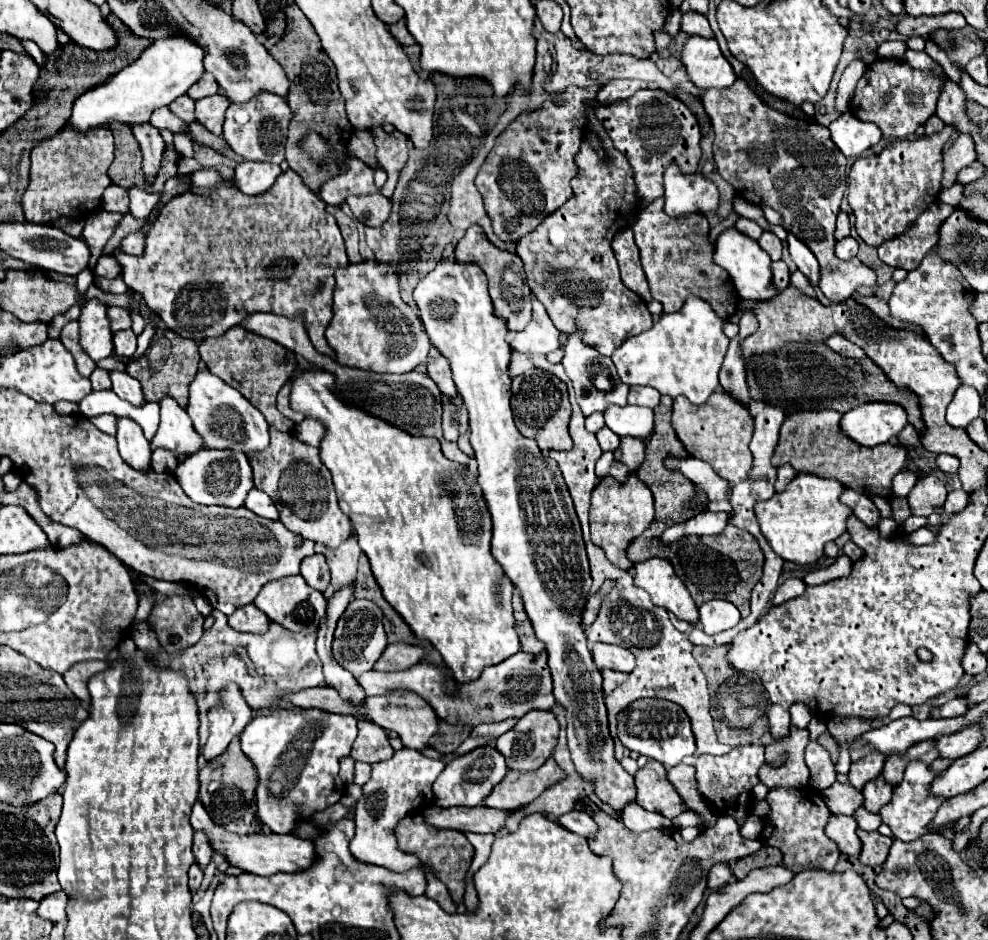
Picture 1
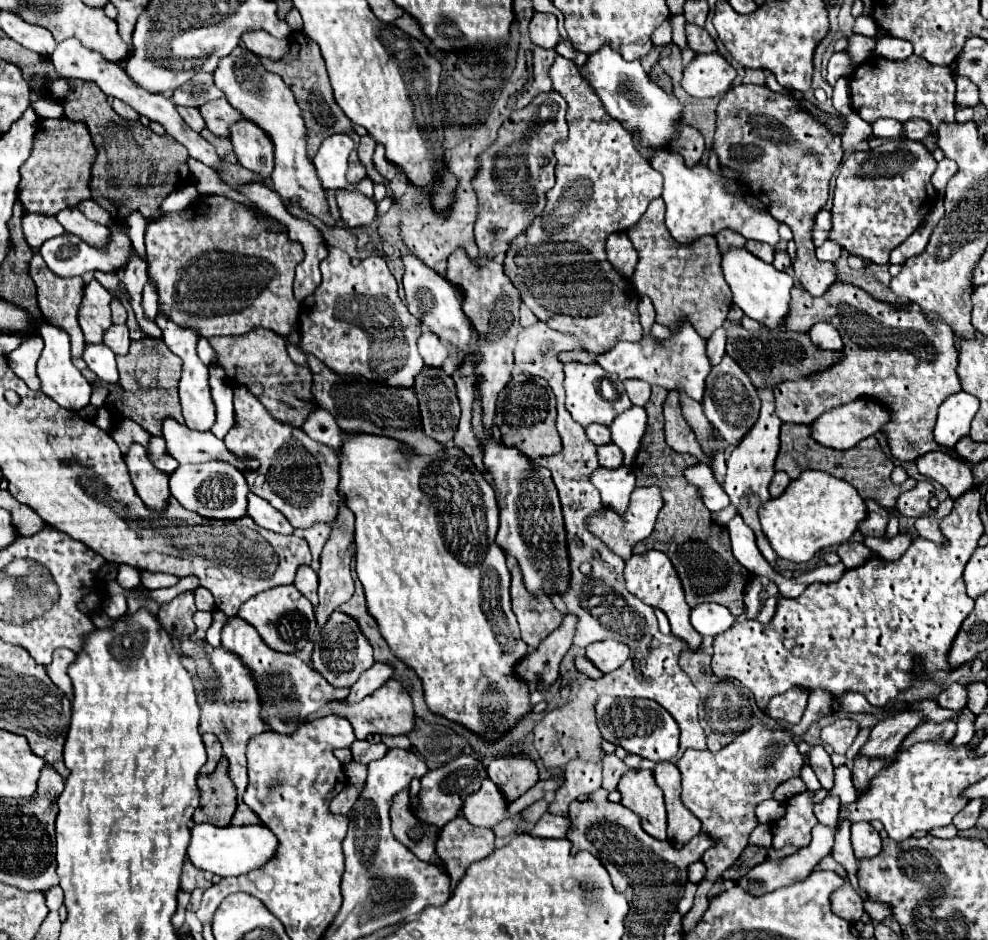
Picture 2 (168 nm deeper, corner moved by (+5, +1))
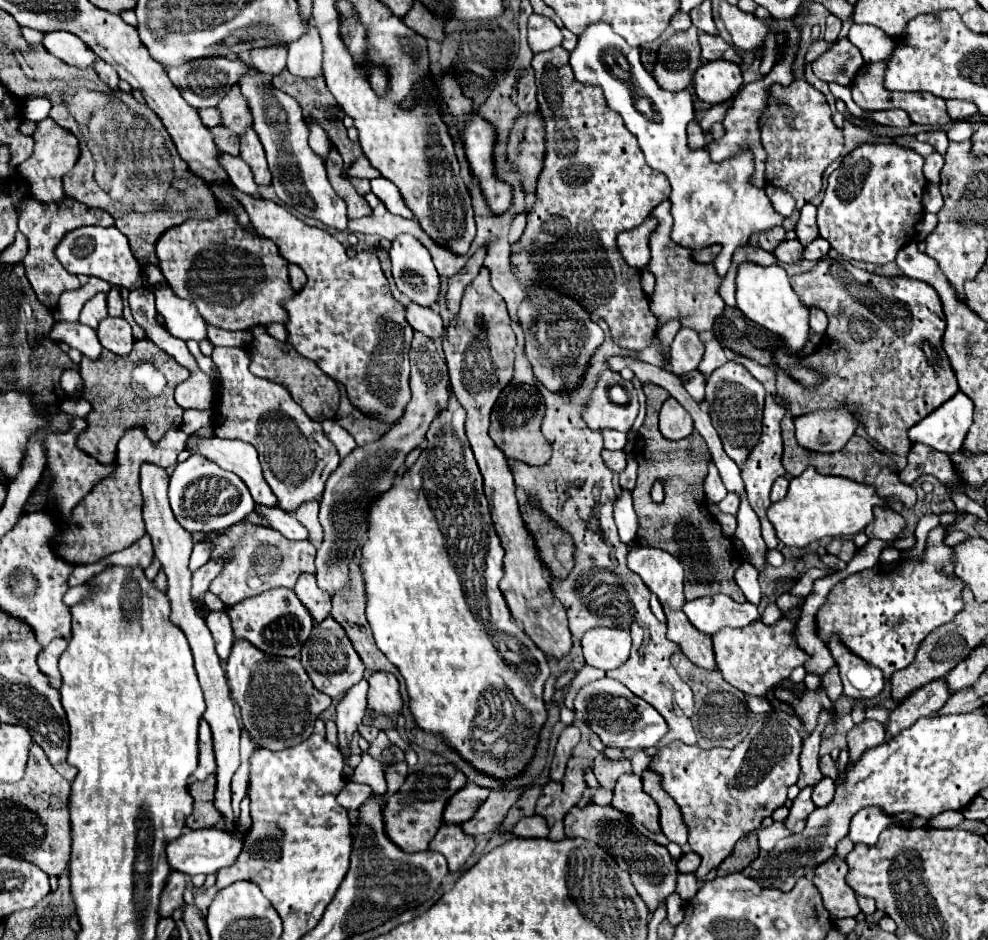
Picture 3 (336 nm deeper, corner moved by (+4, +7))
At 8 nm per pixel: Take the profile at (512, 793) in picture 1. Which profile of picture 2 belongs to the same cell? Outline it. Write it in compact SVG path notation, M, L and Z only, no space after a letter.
M485 779L479 791L475 791L463 801L463 811L459 813L473 825L495 827L503 819L505 809L507 801L503 799L499 787L491 779Z

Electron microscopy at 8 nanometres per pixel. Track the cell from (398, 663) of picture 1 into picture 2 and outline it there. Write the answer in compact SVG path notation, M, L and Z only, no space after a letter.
M375 663L371 669L367 669L351 687L349 695L347 695L347 703L357 703L361 701L365 695L371 695L371 691L379 689L387 679L391 679L393 675L393 667L385 665L385 663Z

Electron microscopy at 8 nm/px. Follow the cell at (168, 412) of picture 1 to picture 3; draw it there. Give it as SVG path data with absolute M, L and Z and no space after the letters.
M192 435L188 437L186 451L192 455L202 455L216 465L220 465L226 471L232 471L242 477L242 481L248 485L252 497L260 505L276 505L276 497L268 489L268 483L262 477L258 453L252 445L244 441L232 441L232 439L220 439L216 435L200 437Z

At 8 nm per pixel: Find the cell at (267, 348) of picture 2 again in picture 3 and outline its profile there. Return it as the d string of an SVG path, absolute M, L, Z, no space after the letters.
M258 325L250 329L254 339L248 345L250 351L250 371L262 379L268 379L272 383L284 385L292 399L308 413L308 417L312 417L314 421L324 421L324 419L334 419L336 415L336 405L338 405L338 387L332 381L332 377L328 377L314 361L308 361L306 357L302 357L300 353L296 353L296 349L292 349L290 343L282 343L276 341L272 335L268 335L266 327Z

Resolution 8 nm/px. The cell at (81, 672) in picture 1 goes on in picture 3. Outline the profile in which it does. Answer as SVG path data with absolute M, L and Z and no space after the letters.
M56 639L56 641L52 641L52 645L48 645L48 649L42 649L40 657L38 657L38 665L40 665L42 673L46 673L48 679L52 681L52 685L56 685L56 687L60 687L60 683L62 683L62 677L58 671L58 659L66 647L68 647L66 639Z

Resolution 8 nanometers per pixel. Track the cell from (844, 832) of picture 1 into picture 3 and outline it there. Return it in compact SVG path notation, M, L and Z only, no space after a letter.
M822 779L816 787L814 787L814 793L812 793L812 801L818 805L818 807L826 807L832 799L834 799L834 791L836 791L836 785L832 779Z

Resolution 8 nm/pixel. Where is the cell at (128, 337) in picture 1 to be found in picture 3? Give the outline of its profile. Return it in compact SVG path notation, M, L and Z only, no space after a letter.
M106 317L98 325L100 343L116 355L128 355L134 343L132 329L124 317Z

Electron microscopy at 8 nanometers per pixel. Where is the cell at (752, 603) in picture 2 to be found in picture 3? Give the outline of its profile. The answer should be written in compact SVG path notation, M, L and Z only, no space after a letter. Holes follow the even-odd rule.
M728 595L692 599L684 605L684 613L688 615L690 623L706 635L714 635L722 627L744 627L759 619L756 605L750 602L737 603ZM738 616L742 618L738 618Z

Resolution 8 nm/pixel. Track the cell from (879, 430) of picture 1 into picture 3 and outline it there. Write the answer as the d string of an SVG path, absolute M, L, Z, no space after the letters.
M846 405L840 409L828 411L812 411L808 415L800 415L794 419L796 439L804 449L834 453L840 451L848 439L856 433L860 419Z

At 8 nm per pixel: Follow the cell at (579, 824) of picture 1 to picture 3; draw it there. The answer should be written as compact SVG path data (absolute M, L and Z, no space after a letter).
M532 815L532 817L520 819L512 831L514 831L516 837L546 837L548 825L546 825L544 817Z

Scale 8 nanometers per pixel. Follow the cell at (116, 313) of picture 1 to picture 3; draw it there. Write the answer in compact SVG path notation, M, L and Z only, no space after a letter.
M116 287L108 291L108 313L110 317L122 317L122 297Z

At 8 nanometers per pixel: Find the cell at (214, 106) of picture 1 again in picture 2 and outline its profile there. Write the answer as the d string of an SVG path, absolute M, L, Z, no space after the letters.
M225 97L205 103L203 107L199 107L199 111L201 111L203 119L207 121L207 129L213 131L215 135L223 135L223 137L229 137L231 125L237 123L239 119L243 119L243 115L237 109L233 109Z

